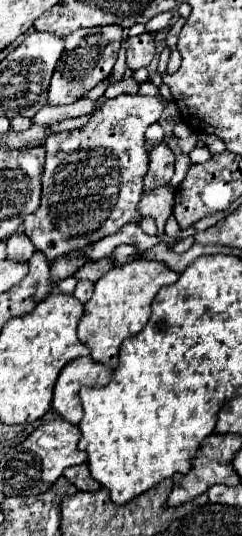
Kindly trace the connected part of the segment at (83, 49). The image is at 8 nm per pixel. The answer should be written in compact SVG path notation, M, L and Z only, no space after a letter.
M105 25L105 27L89 27L79 29L65 37L63 55L59 61L59 67L53 73L51 87L49 87L49 103L51 105L69 105L75 103L85 95L85 91L93 89L97 83L101 83L105 77L109 77L117 53L121 49L123 41L123 27L121 25Z

